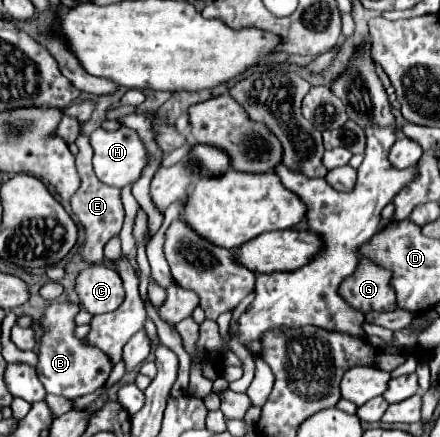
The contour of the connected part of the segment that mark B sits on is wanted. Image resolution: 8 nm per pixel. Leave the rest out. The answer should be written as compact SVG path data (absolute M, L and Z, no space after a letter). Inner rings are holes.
M70 300L52 302L44 308L42 318L38 322L40 330L44 330L44 332L40 336L38 364L36 364L40 382L46 386L46 392L64 396L68 400L78 398L78 400L74 400L74 408L78 408L78 410L96 402L106 392L106 388L100 388L100 386L106 384L106 380L112 372L112 362L108 362L108 356L102 350L96 350L94 346L88 346L88 342L74 336L74 330L76 330L74 316L80 310L82 310L80 304L74 304ZM96 388L100 388L100 390L96 390ZM84 394L88 394L88 396L84 396Z

